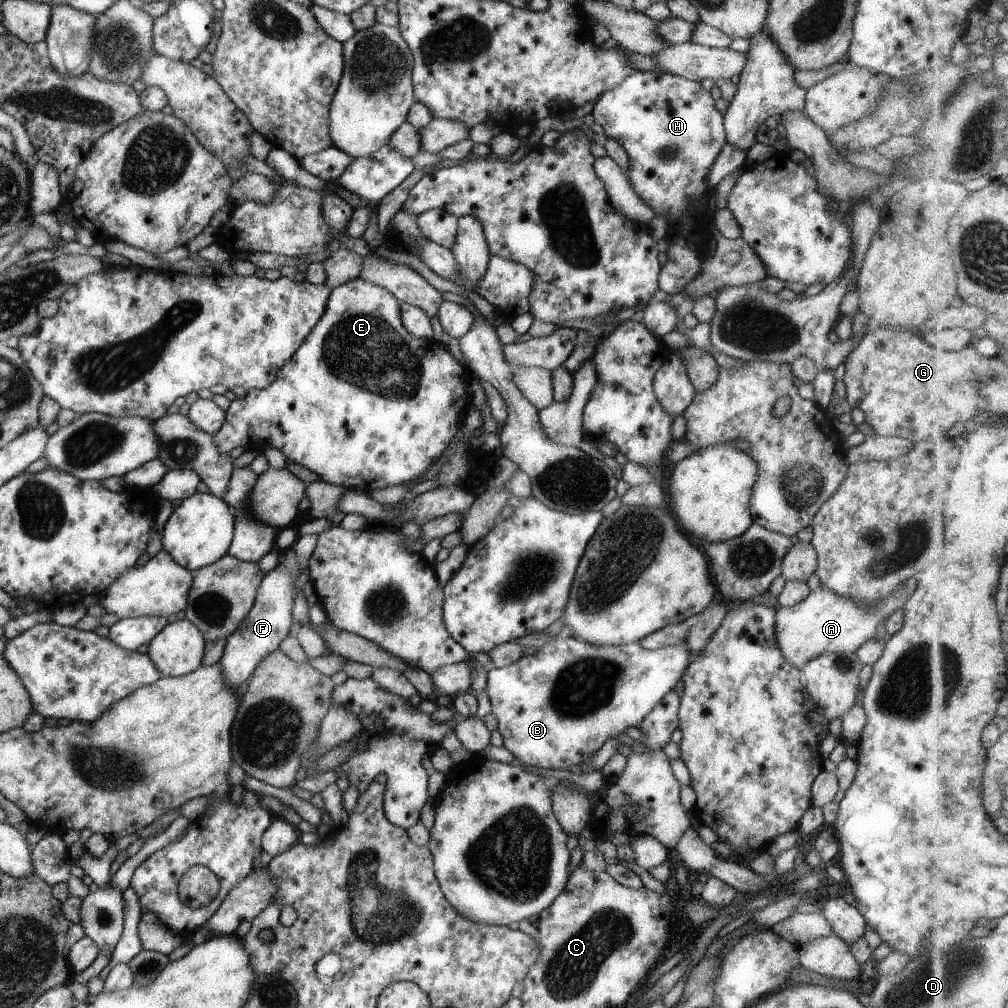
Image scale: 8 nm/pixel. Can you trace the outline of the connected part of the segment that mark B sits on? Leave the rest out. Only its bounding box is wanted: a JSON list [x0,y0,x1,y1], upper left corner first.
[485,634,690,770]

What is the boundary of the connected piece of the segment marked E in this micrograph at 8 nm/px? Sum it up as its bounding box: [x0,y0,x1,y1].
[212,277,471,493]

